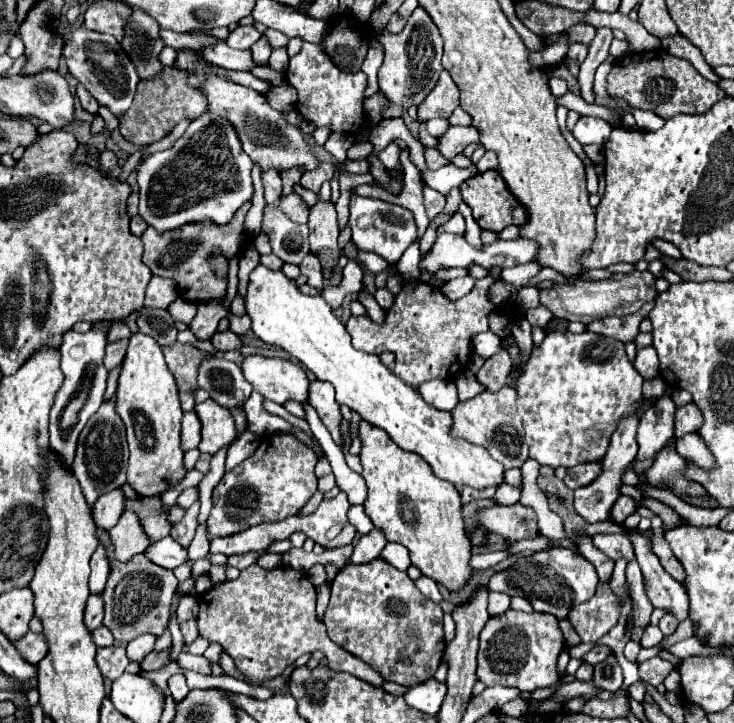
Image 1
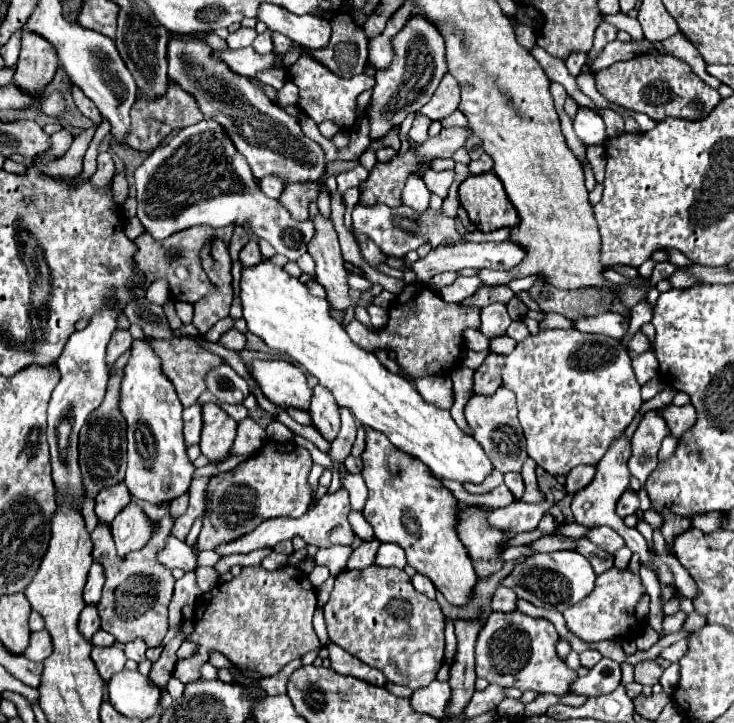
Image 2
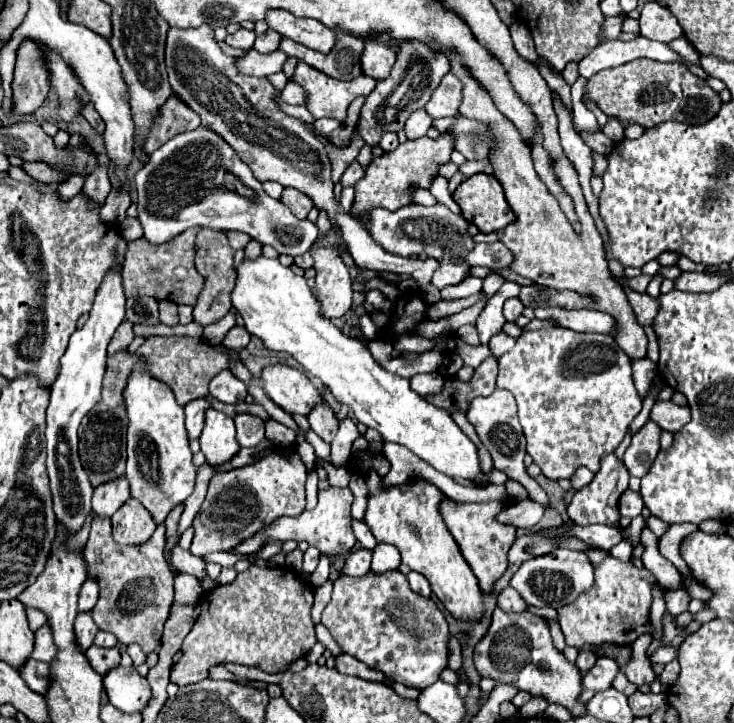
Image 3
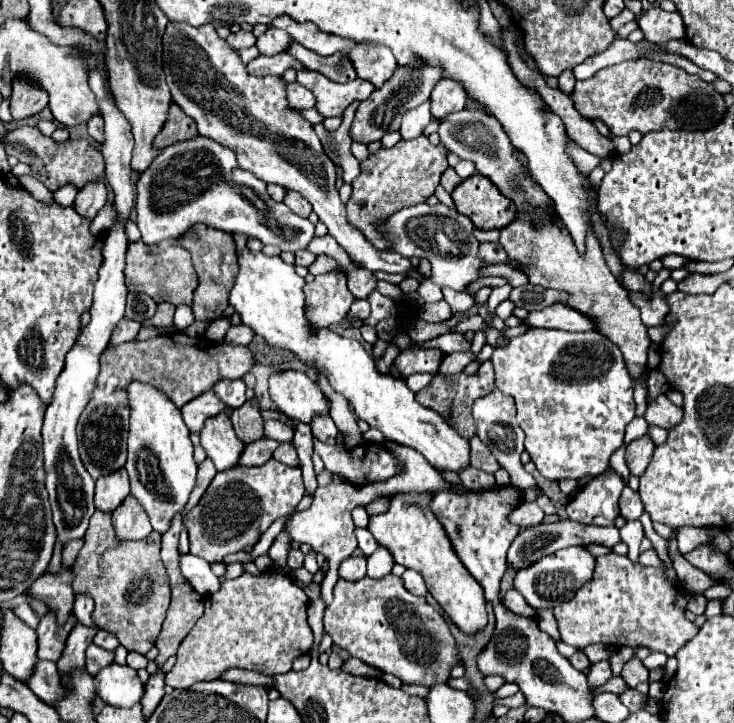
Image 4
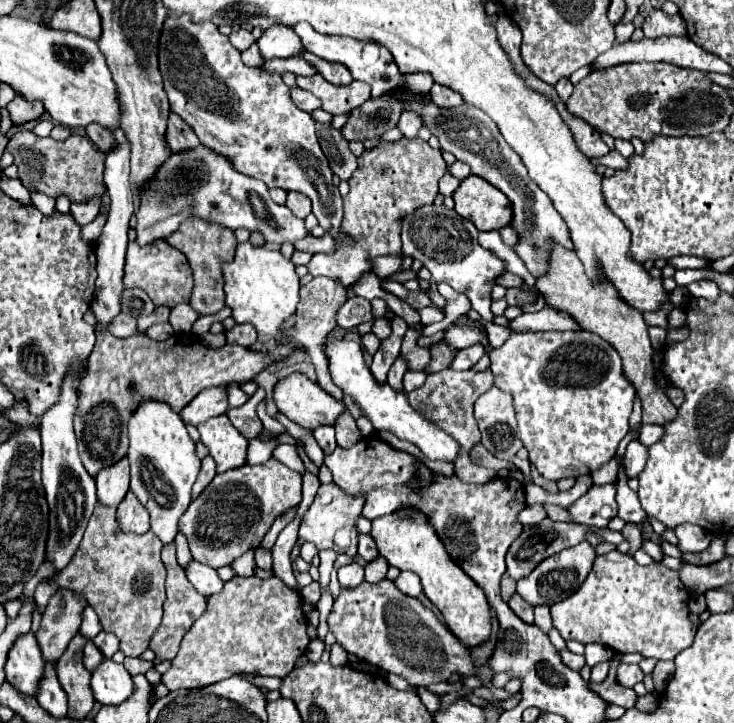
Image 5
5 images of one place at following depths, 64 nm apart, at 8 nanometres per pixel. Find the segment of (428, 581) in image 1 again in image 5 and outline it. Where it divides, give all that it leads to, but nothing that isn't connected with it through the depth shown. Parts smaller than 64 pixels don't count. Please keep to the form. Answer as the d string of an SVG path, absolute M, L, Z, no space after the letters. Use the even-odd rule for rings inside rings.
M406 572L404 578L396 578L394 586L404 592L406 596L420 596L422 588L420 588L420 578L416 578L412 572Z

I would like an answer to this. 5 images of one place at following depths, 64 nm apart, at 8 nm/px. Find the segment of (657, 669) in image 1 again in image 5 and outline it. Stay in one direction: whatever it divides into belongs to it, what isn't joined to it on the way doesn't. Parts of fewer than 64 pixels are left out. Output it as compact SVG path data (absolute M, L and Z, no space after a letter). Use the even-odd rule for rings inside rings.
M622 664L616 670L618 684L622 684L626 688L632 688L636 682L642 682L642 678L644 678L644 674L640 674L638 670L622 670Z

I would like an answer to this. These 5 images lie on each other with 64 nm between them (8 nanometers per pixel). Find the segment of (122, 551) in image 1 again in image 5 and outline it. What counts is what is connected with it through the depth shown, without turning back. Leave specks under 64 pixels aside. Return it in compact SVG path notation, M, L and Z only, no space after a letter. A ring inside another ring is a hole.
M128 492L124 496L124 500L118 504L118 512L116 512L118 524L124 532L136 532L136 534L144 534L150 530L150 516L148 510L140 504L140 500Z

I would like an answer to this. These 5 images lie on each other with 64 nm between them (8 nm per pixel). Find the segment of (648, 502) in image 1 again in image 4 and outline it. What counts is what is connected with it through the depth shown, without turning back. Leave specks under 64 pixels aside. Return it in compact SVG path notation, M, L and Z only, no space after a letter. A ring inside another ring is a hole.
M677 538L668 540L668 552L674 560L674 570L676 570L676 576L682 584L682 588L688 592L688 594L702 594L704 590L708 590L710 586L714 586L714 578L710 578L706 572L698 570L696 566L690 566L686 558L682 558L682 554L678 554Z

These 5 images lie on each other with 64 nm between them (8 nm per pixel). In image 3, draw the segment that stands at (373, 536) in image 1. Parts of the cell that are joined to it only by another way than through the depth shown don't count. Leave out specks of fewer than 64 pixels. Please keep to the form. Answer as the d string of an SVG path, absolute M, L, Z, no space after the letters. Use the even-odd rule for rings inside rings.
M354 550L348 554L346 562L344 562L344 568L342 568L342 574L346 576L364 576L370 572L370 558L372 558L372 552L370 550Z

